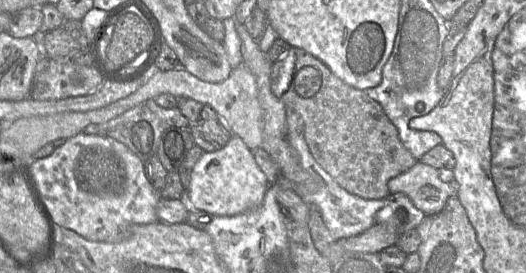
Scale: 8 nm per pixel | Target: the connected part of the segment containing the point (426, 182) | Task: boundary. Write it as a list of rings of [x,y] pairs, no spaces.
[[[419,161],[408,171],[389,180],[388,190],[390,194],[404,193],[407,195],[415,207],[426,216],[438,214],[451,196],[448,187],[440,180],[439,171]]]

